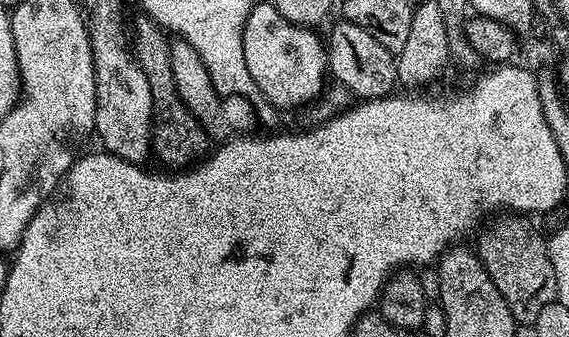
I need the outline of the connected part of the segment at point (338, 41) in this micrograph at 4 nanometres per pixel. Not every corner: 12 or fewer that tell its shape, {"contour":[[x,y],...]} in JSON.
{"contour":[[339,20],[324,42],[333,81],[358,100],[399,85],[396,55]]}

